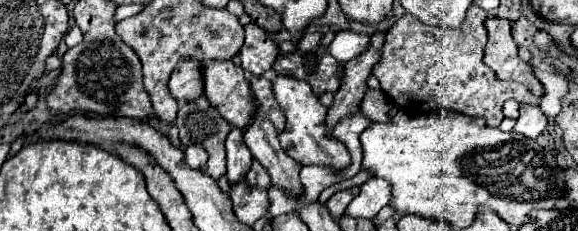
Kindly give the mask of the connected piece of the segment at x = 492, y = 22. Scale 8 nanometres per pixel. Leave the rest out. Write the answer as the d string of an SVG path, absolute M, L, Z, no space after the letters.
M486 18L488 44L484 50L484 62L496 72L500 80L514 80L528 86L536 96L542 96L542 86L530 70L530 64L518 58L518 46L512 38L510 22L502 18Z

